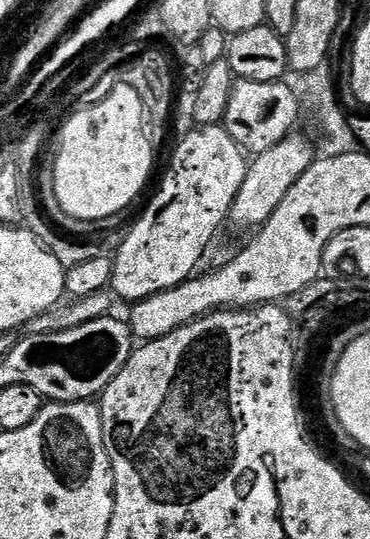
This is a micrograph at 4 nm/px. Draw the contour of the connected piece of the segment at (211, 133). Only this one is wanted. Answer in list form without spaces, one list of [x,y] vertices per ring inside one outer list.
[[[218,124],[194,129],[180,140],[163,178],[163,187],[152,196],[143,215],[124,236],[119,251],[113,254],[115,267],[110,289],[116,299],[124,298],[127,304],[180,286],[200,269],[199,261],[219,225],[228,221],[231,206],[247,175],[248,155],[226,128]]]

